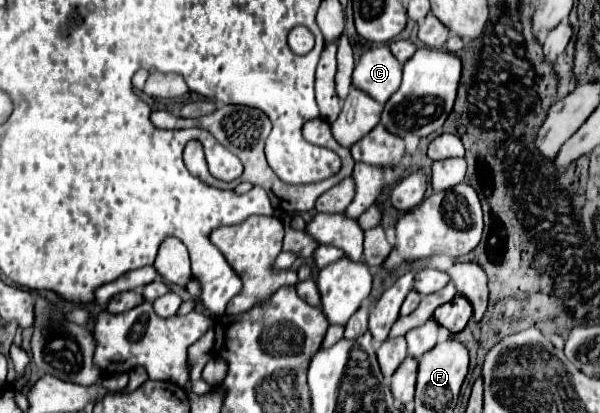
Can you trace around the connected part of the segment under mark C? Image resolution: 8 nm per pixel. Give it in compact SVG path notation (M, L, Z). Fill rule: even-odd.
M389 45L369 49L353 71L353 85L369 93L379 103L387 103L401 85L401 63L389 51Z

